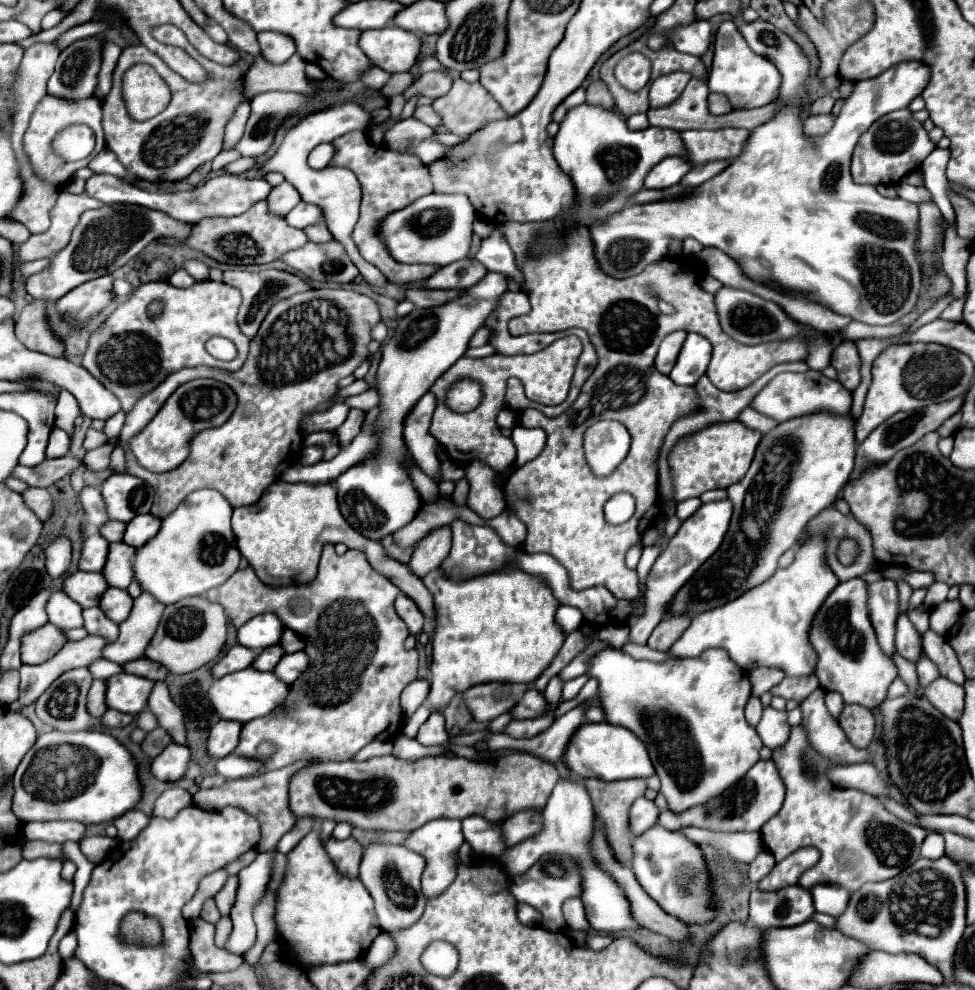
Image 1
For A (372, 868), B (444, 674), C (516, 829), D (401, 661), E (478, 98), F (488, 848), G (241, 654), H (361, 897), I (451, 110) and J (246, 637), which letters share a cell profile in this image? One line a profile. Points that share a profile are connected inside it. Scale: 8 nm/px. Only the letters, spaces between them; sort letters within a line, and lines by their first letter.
A
B
C
D
E I
F
G
H
J

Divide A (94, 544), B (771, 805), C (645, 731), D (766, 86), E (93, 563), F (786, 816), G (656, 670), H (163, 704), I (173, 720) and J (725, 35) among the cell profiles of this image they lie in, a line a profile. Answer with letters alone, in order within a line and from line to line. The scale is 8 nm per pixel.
A E
B
C G
D J
F
H I

